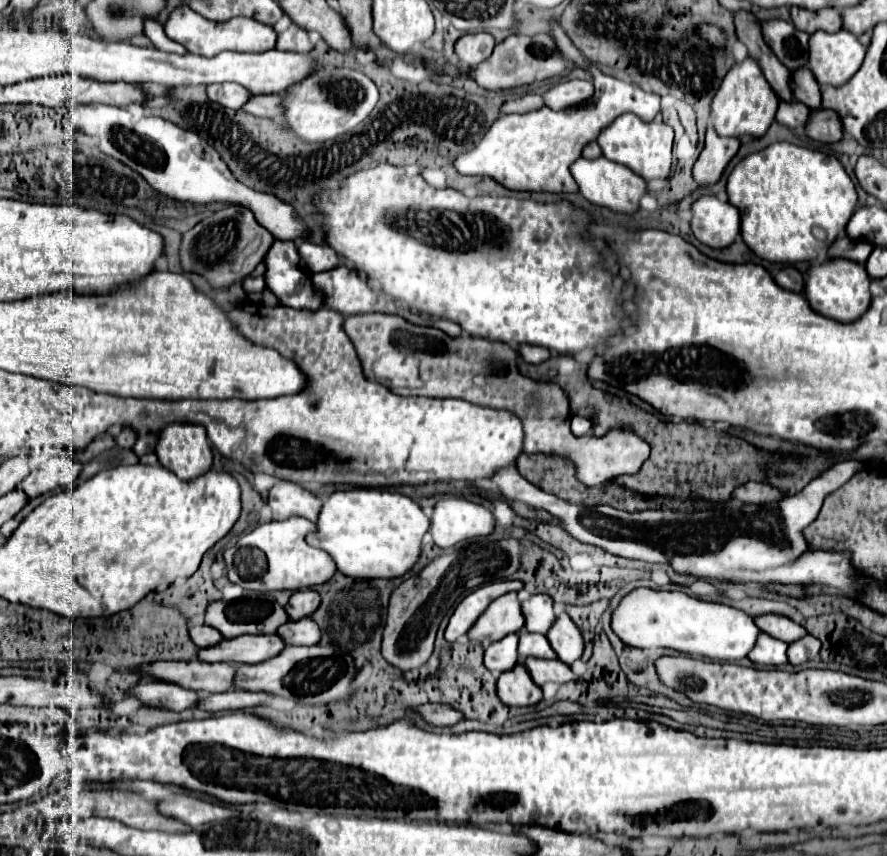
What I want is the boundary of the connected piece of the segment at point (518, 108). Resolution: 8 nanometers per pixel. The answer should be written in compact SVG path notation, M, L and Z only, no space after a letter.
M525 94L517 100L509 100L501 106L501 114L509 114L509 112L531 112L531 110L537 110L543 106L543 98L537 96L537 94Z

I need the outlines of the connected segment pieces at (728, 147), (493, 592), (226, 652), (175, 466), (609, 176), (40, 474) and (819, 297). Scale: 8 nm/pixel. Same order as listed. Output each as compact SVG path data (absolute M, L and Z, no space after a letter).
M709 124L705 134L705 148L693 166L693 178L699 184L717 182L729 160L737 154L739 146L741 146L739 138L721 138Z
M503 580L503 582L485 584L485 586L477 588L475 592L471 592L455 608L455 612L449 620L449 626L445 630L445 640L455 642L459 636L465 636L495 598L499 598L511 590L521 590L521 588L523 588L523 582L519 582L519 580Z
M277 634L269 636L239 636L223 640L219 646L199 650L203 662L235 662L235 664L259 664L275 658L285 648L285 642Z
M167 424L159 432L155 454L161 466L167 466L183 480L205 474L213 464L205 428L199 424Z
M605 156L595 158L595 160L585 160L579 158L571 164L571 174L579 186L579 192L597 206L605 206L611 208L615 212L635 212L639 208L639 198L645 194L647 184L641 176L637 176L635 172L631 172L627 166L623 164L615 164L611 160L607 160Z
M61 456L61 458L53 458L47 466L33 470L21 484L19 488L29 496L35 498L39 494L51 492L55 488L73 488L75 480L81 474L83 464L75 458L69 456Z
M831 258L821 264L811 264L805 278L805 298L809 300L811 308L819 314L825 314L827 318L851 322L853 318L859 318L863 310L871 304L871 292L869 292L869 274L865 266L847 260L847 258Z

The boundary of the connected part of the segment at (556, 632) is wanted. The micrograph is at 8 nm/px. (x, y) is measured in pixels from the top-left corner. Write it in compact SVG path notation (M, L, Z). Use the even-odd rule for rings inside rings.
M565 612L555 620L555 626L547 632L547 640L557 652L557 658L567 666L571 666L575 660L583 656L585 648L583 634L577 630L575 622Z

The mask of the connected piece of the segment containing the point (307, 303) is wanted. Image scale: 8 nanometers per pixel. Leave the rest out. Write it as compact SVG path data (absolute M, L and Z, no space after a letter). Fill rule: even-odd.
M277 240L275 246L271 246L271 250L267 252L265 264L267 264L267 272L265 272L267 288L279 298L279 302L283 306L289 306L295 310L309 310L309 312L317 312L317 310L325 308L325 296L323 296L323 292L319 292L313 286L309 272L297 252L295 242L279 242Z

